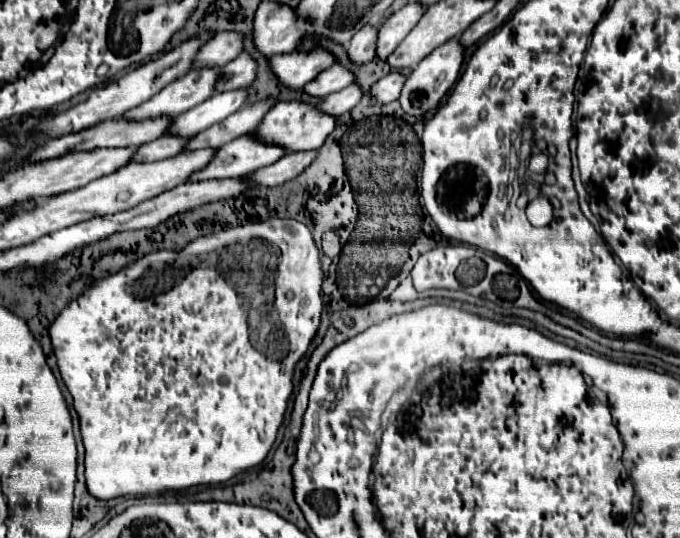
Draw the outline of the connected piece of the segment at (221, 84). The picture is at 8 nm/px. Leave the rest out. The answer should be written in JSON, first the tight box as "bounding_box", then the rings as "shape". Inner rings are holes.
{"bounding_box":[217,52,257,92],"shape":[[[241,52],[233,62],[223,66],[223,74],[217,82],[217,92],[251,86],[255,78],[257,78],[257,60],[253,60],[251,54]]]}

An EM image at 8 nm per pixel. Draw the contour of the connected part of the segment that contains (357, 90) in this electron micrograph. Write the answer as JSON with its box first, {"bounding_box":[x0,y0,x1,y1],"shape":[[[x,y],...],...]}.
{"bounding_box":[319,82,363,116],"shape":[[[353,82],[351,86],[343,88],[343,90],[335,92],[335,94],[329,94],[329,96],[319,104],[319,108],[321,108],[323,112],[327,112],[327,114],[341,116],[341,114],[353,110],[353,108],[361,102],[361,96],[363,96],[363,88],[361,88],[357,82]]]}

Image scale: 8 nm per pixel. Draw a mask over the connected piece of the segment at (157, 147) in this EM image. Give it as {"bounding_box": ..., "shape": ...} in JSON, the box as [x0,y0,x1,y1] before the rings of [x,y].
{"bounding_box":[133,134,187,162],"shape":[[[163,134],[157,140],[147,142],[145,146],[139,146],[133,160],[135,162],[155,162],[155,160],[171,158],[171,156],[183,152],[185,146],[187,146],[187,138],[175,136],[175,134]]]}

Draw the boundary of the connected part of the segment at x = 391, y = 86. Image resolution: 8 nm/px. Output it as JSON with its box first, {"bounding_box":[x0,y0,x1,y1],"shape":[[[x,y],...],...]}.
{"bounding_box":[371,72,407,104],"shape":[[[391,72],[387,74],[385,78],[381,78],[373,88],[371,88],[371,94],[377,96],[377,100],[381,104],[387,104],[387,102],[393,102],[401,96],[401,86],[405,84],[407,76],[403,76],[401,72]]]}

